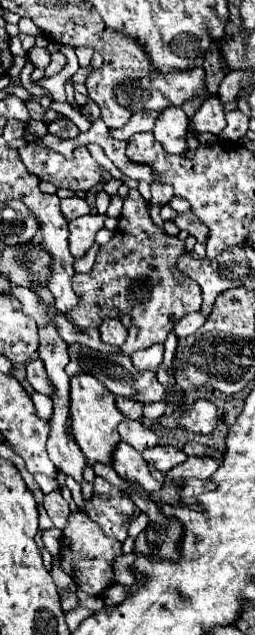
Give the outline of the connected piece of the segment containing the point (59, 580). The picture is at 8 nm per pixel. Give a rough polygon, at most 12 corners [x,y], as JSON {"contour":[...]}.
{"contour":[[53,559],[53,581],[57,591],[79,589],[75,581],[59,567],[59,561]]}

